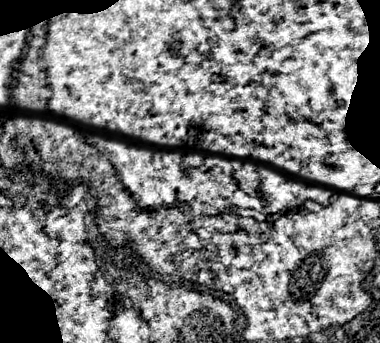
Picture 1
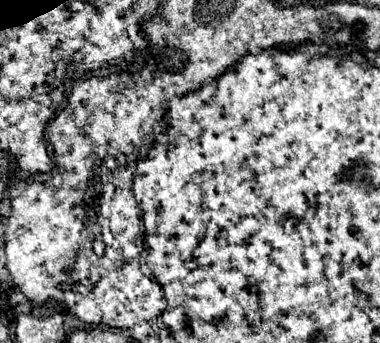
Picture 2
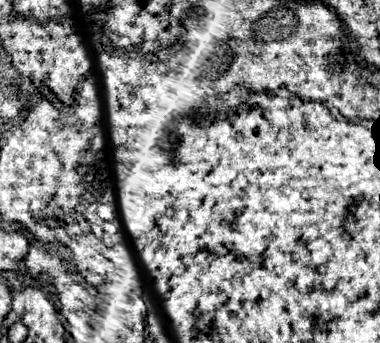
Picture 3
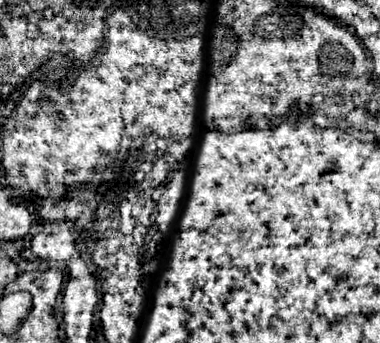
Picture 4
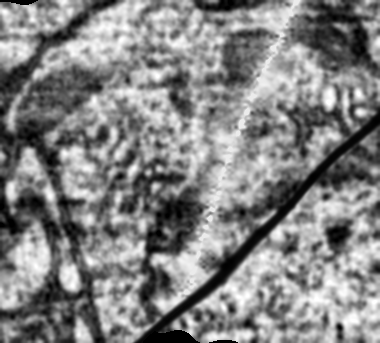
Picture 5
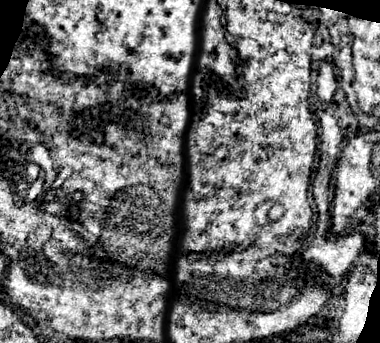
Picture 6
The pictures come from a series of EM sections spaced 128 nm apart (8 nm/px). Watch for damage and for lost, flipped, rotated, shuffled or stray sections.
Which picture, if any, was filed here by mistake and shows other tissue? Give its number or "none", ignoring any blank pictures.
none

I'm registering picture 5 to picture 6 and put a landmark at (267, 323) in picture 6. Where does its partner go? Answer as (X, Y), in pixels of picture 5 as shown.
(63, 63)

